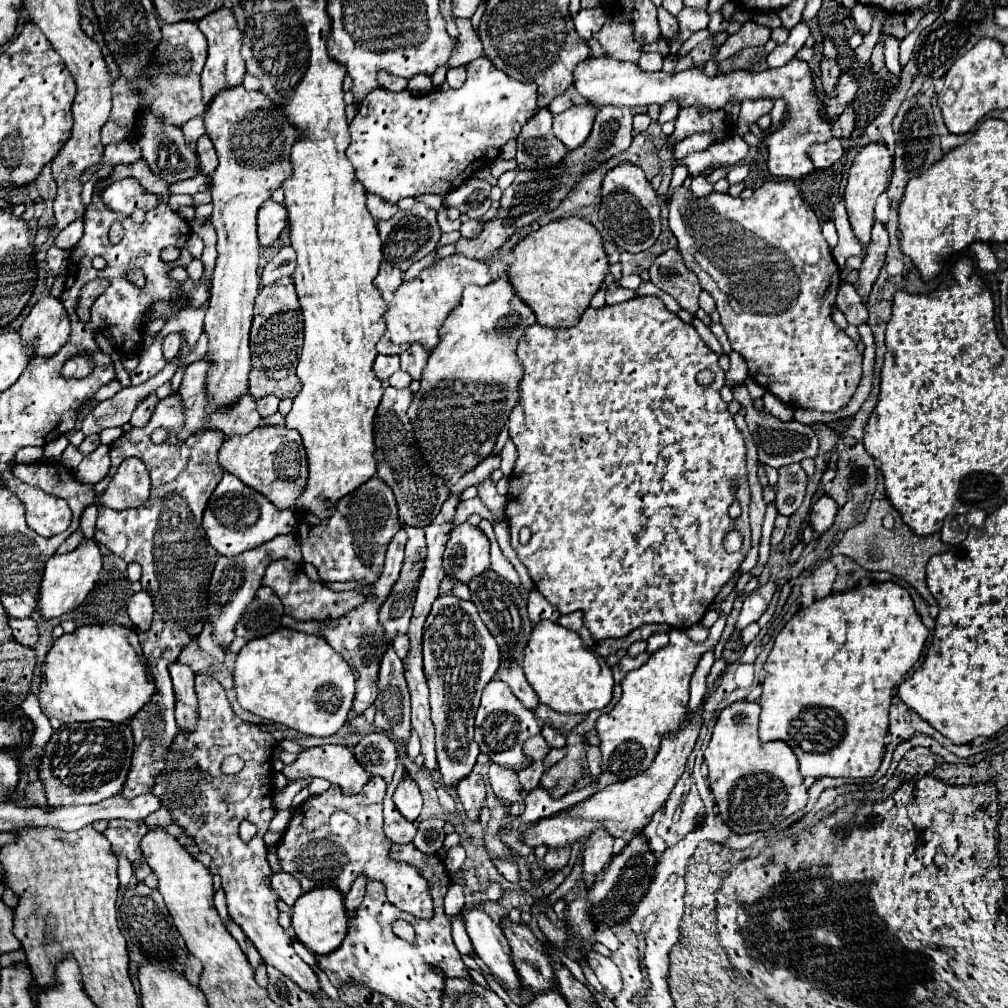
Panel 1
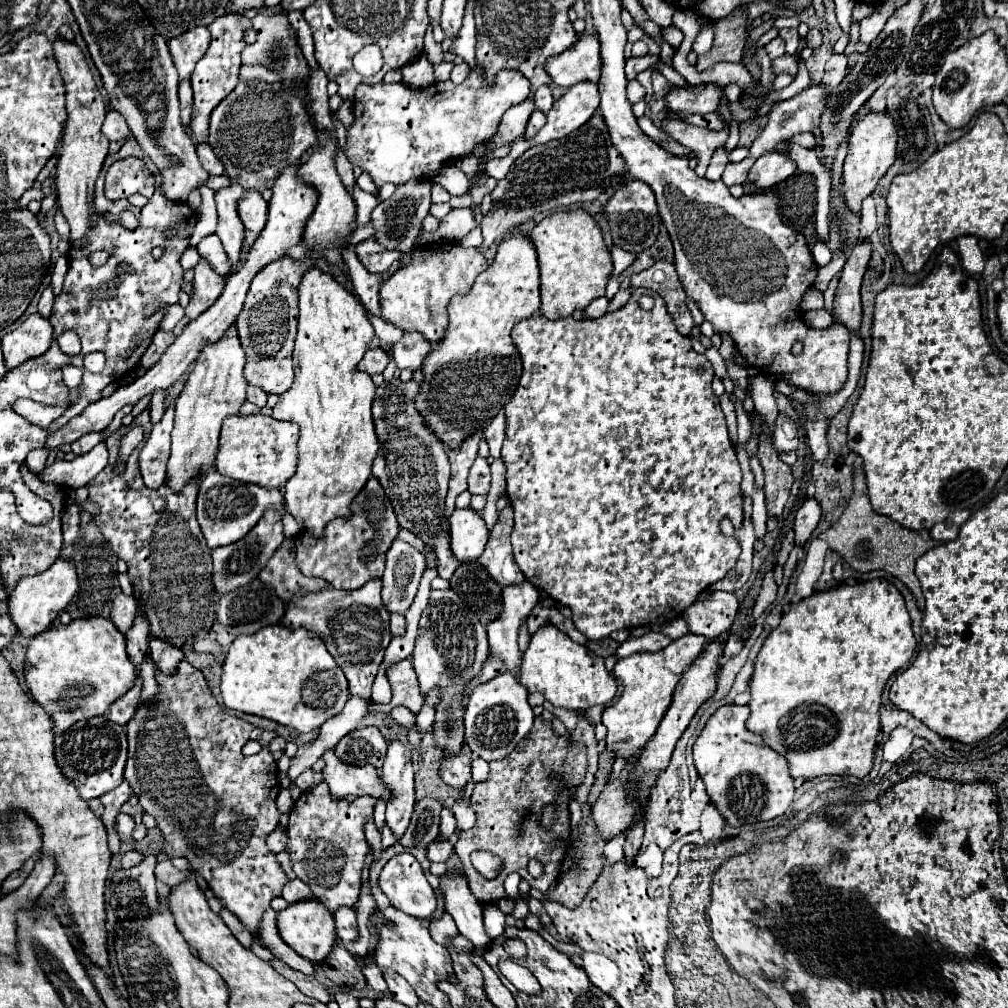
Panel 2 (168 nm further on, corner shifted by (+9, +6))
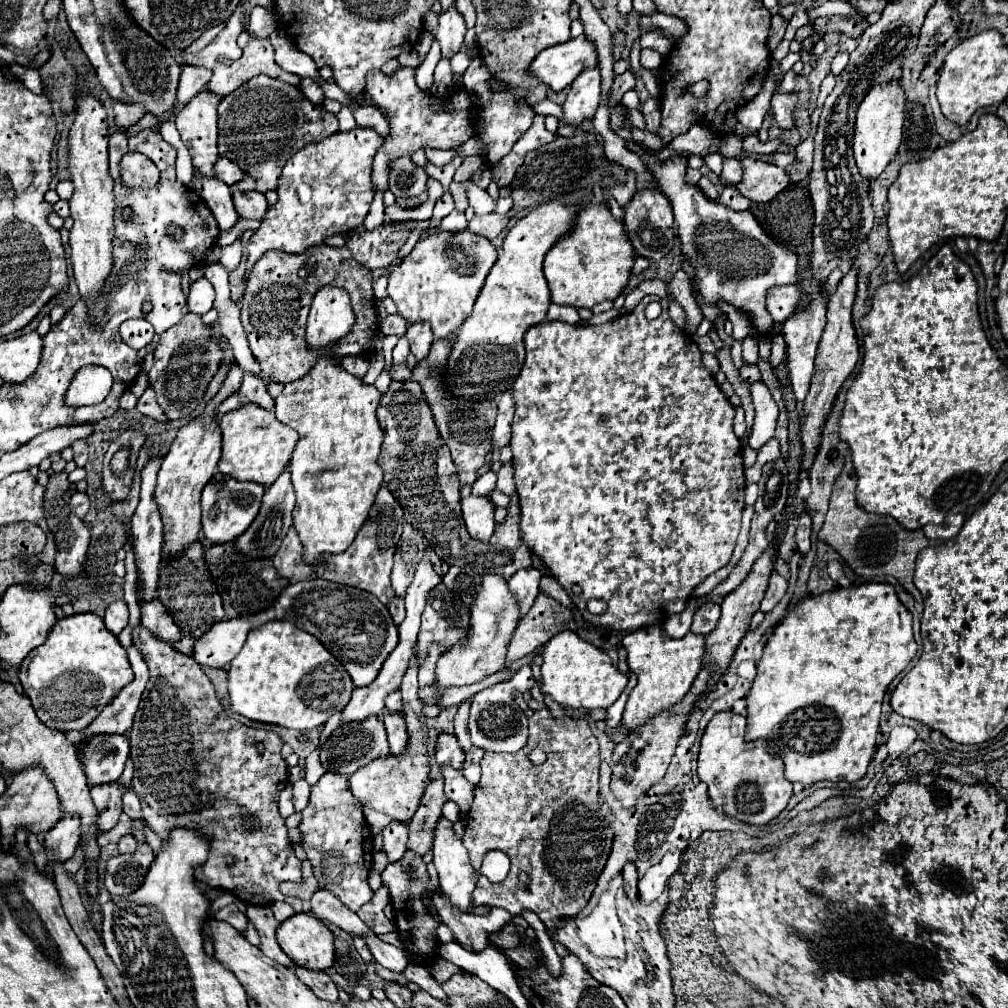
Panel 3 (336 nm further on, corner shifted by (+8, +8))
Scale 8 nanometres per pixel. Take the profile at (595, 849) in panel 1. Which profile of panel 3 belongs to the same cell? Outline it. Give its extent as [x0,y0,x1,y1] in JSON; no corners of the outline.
[611,665,715,807]

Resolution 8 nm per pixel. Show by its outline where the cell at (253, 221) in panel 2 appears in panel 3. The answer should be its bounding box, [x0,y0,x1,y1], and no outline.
[233,191,267,219]

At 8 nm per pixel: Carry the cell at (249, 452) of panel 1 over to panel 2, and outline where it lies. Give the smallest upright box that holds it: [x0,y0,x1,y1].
[216,415,298,489]

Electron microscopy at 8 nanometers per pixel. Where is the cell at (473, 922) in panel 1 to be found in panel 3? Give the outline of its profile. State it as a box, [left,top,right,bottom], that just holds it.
[433,815,479,911]

